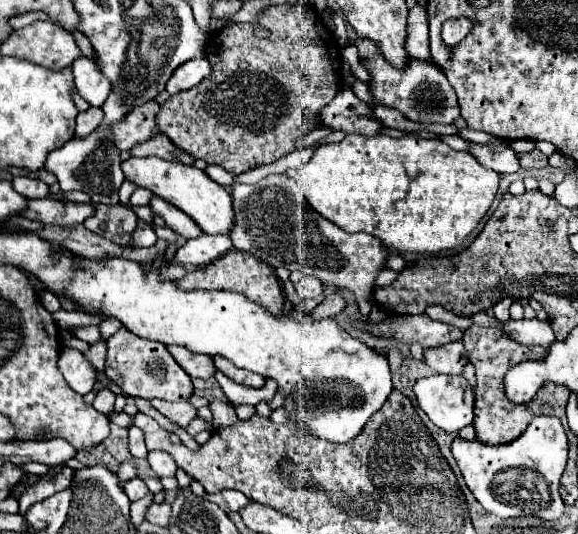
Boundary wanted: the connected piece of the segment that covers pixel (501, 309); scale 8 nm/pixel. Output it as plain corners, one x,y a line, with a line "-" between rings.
504,298
504,300
500,300
492,310
494,310
494,316
498,318
498,320
502,320
502,322
506,322
508,320
508,308
514,304
514,298

